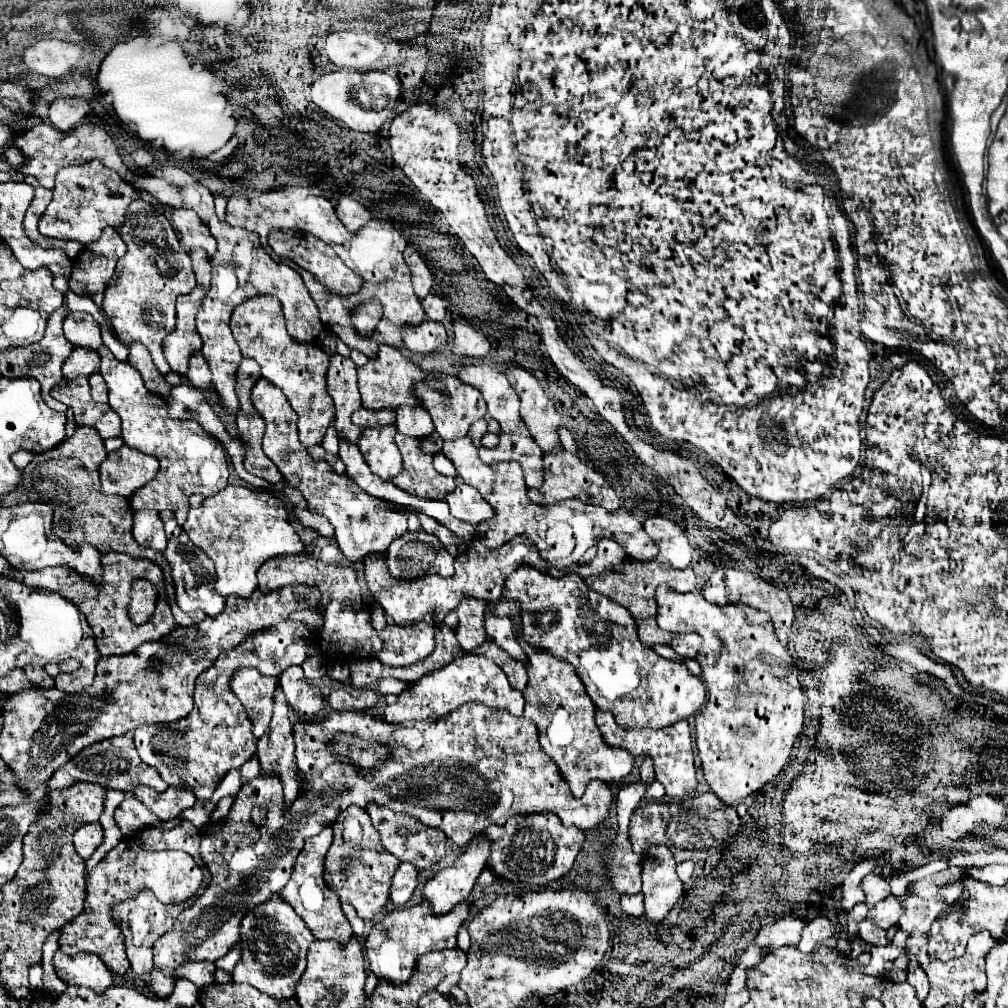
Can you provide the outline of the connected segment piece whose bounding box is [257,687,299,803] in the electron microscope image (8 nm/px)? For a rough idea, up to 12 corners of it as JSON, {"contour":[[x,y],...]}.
{"contour":[[275,691],[273,719],[259,739],[261,775],[283,779],[285,799],[299,793],[289,707]]}

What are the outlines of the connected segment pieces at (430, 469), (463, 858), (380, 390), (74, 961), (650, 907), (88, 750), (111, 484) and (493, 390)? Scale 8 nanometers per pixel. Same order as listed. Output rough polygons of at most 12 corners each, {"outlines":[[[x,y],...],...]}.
{"outlines":[[[417,437],[395,441],[403,469],[391,479],[411,495],[445,499],[455,479],[435,471]],[[475,835],[451,867],[425,883],[423,899],[447,913],[487,867],[491,839]],[[383,345],[357,369],[365,409],[421,407],[419,383],[443,393],[399,349]],[[55,953],[55,971],[67,985],[103,993],[113,975],[97,955]],[[665,845],[643,853],[645,919],[665,919],[683,893]],[[127,735],[85,747],[47,787],[77,781],[133,793],[167,783]],[[123,445],[99,465],[101,493],[131,497],[159,463]],[[463,365],[457,375],[481,391],[501,425],[485,463],[515,459],[527,487],[543,485],[541,449],[523,423],[519,395],[505,373]]]}

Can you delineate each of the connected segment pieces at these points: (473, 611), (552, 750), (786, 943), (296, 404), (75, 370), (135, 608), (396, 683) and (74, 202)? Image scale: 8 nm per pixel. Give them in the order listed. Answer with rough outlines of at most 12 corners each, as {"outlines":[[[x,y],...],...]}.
{"outlines":[[[469,599],[457,609],[459,645],[471,651],[487,641],[485,601]],[[527,647],[525,717],[575,797],[633,769],[573,667]],[[795,915],[761,927],[755,945],[797,947],[803,919]],[[261,295],[235,307],[231,331],[319,445],[333,419],[329,357],[295,343],[281,303]],[[73,347],[63,377],[89,377],[99,371],[99,353]],[[147,579],[131,583],[131,621],[147,623],[159,593]],[[381,679],[377,691],[381,695],[399,693],[407,683],[399,679]],[[93,159],[63,167],[39,233],[99,239],[139,191]]]}

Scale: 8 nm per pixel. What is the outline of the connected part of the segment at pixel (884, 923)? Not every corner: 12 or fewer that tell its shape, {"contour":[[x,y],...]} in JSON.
{"contour":[[885,897],[869,909],[867,919],[881,929],[889,929],[903,913],[901,903],[911,897]]}

